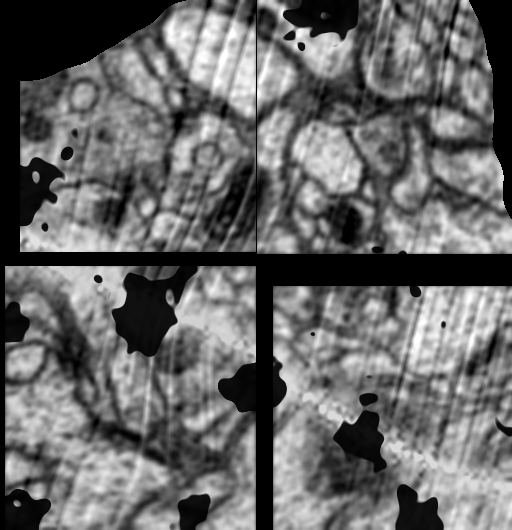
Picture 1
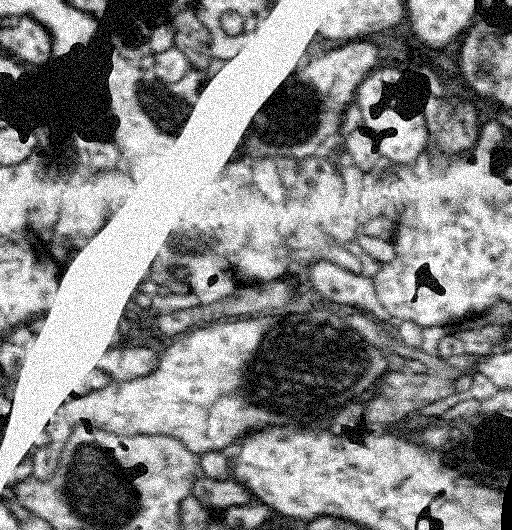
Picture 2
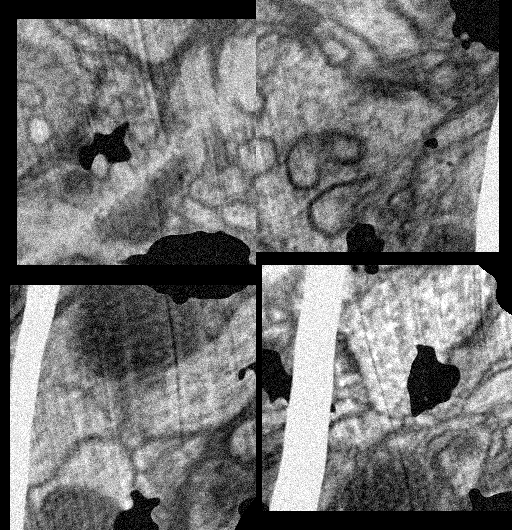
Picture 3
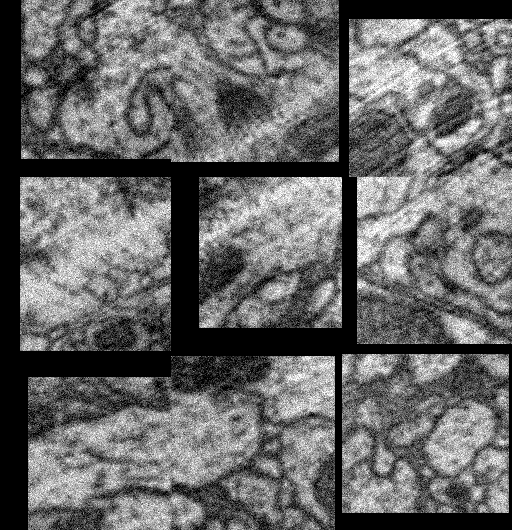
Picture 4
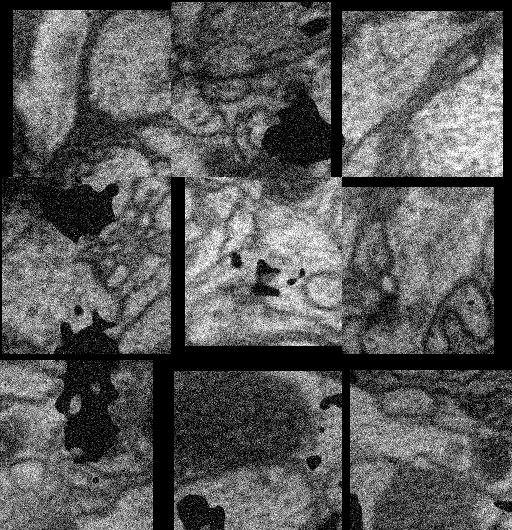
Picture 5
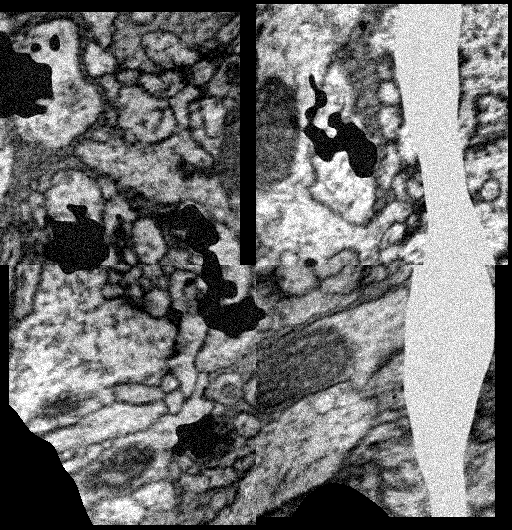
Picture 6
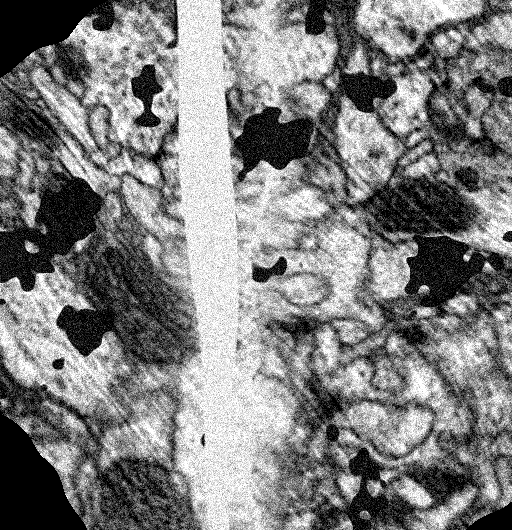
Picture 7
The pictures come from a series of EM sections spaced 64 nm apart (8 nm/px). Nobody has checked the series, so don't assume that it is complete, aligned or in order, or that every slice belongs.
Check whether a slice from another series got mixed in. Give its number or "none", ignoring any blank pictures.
none

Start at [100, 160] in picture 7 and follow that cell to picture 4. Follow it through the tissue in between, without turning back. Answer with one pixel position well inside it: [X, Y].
[106, 288]

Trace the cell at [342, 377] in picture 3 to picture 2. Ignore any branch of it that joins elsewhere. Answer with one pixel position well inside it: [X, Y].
[376, 248]

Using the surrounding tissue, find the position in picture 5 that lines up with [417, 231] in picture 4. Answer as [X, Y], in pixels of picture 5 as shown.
[232, 283]

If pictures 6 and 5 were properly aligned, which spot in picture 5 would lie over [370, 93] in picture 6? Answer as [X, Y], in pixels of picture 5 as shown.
[395, 161]

